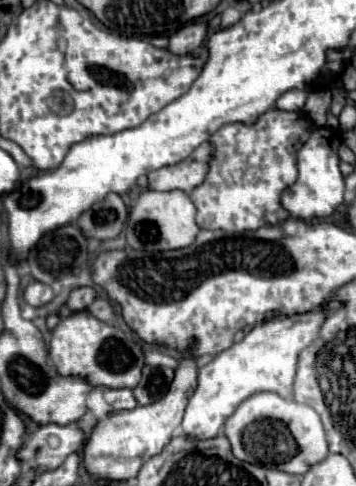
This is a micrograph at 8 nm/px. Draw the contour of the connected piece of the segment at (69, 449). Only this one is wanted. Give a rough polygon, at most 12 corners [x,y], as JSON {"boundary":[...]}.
{"boundary":[[41,425],[17,457],[29,469],[59,467],[83,449],[77,425]]}

